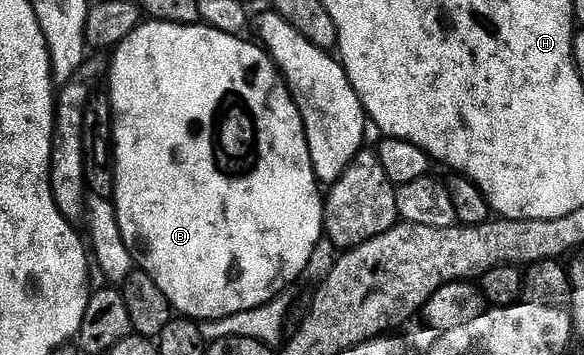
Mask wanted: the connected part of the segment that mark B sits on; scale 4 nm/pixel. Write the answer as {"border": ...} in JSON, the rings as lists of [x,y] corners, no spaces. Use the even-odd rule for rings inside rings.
{"border":[[[146,21],[139,25],[119,47],[114,48],[112,58],[108,63],[108,80],[110,79],[108,98],[112,108],[112,150],[114,152],[114,198],[112,202],[118,214],[118,224],[120,225],[120,233],[124,237],[124,245],[130,250],[130,258],[136,264],[137,270],[144,272],[158,286],[160,293],[164,293],[164,297],[170,302],[171,308],[179,316],[189,317],[195,321],[213,321],[215,319],[223,319],[229,315],[235,315],[236,313],[244,313],[245,311],[257,312],[265,303],[270,303],[273,299],[279,298],[283,294],[282,290],[289,283],[296,282],[305,273],[306,266],[309,265],[310,258],[314,255],[314,246],[320,241],[323,242],[324,239],[322,229],[324,195],[320,190],[320,184],[312,165],[312,153],[308,149],[308,137],[306,136],[300,109],[294,103],[294,98],[290,95],[289,89],[286,88],[278,68],[274,66],[274,60],[270,58],[269,54],[257,42],[254,42],[255,44],[245,43],[244,40],[245,38],[229,35],[228,33],[220,33],[216,29],[205,25],[185,27],[175,23]]]}

